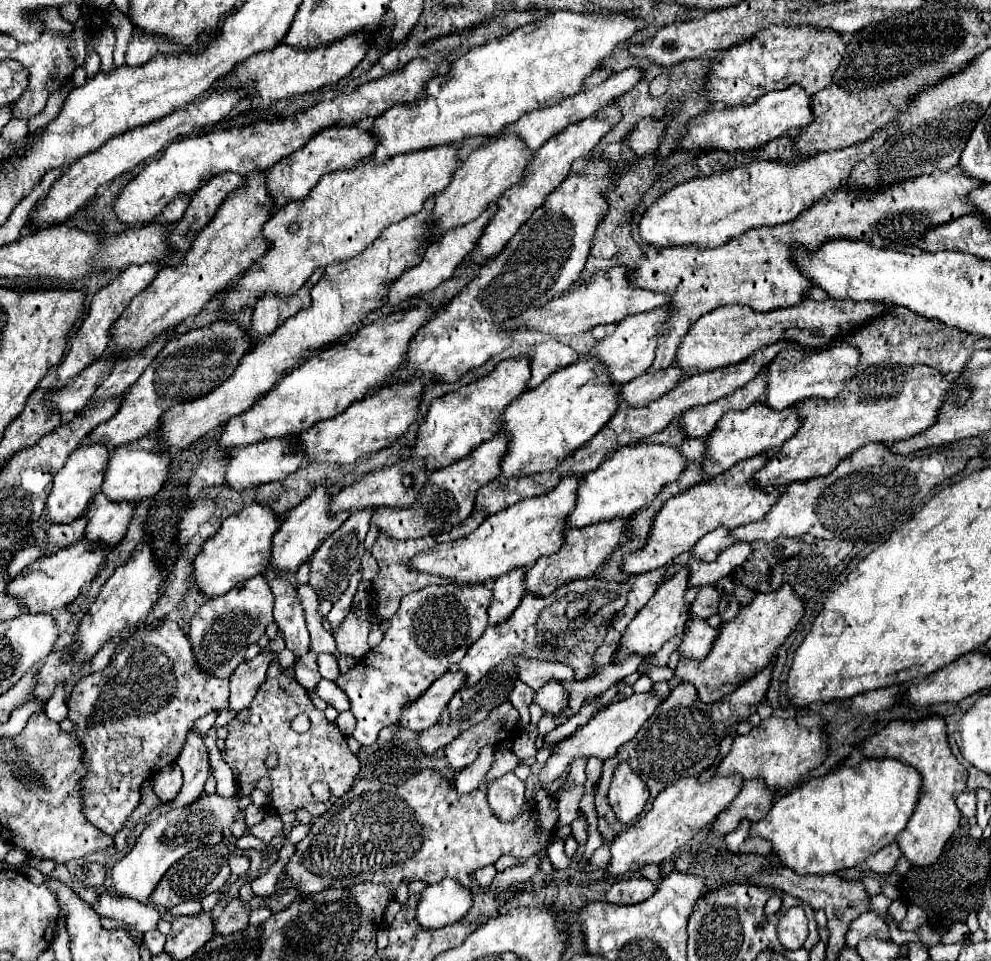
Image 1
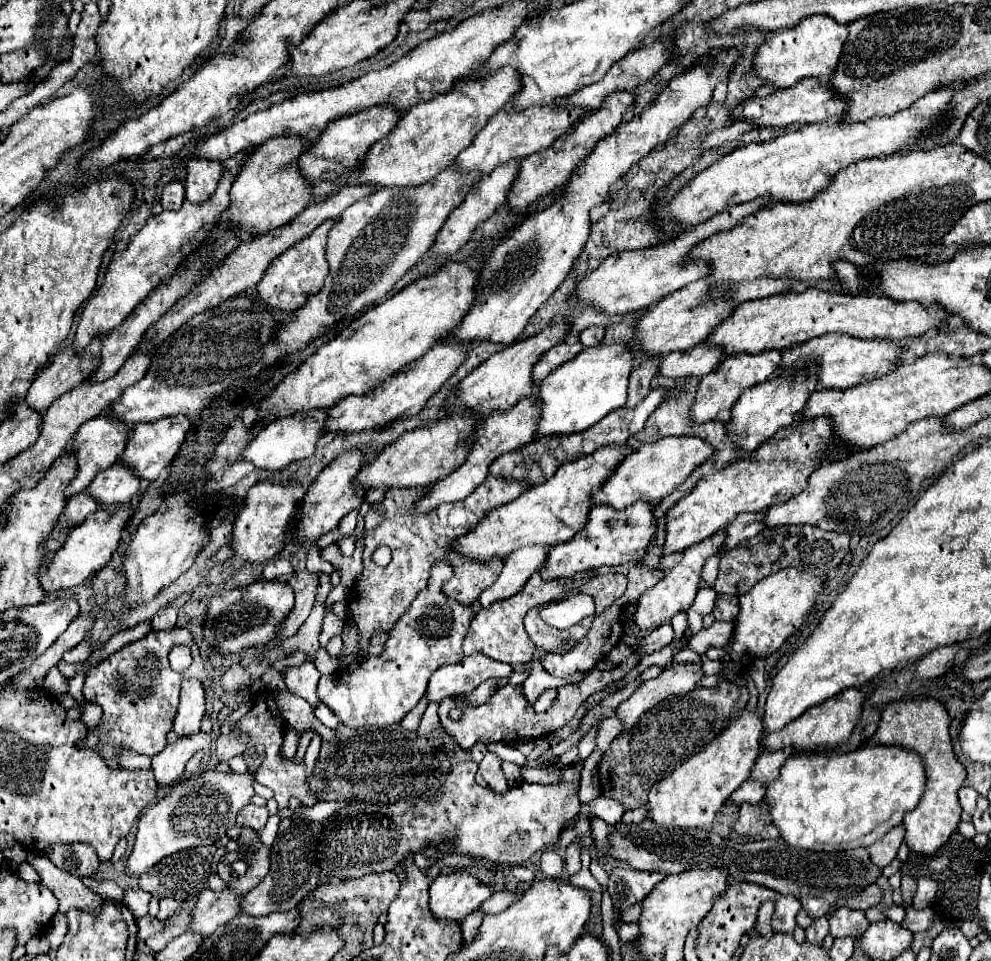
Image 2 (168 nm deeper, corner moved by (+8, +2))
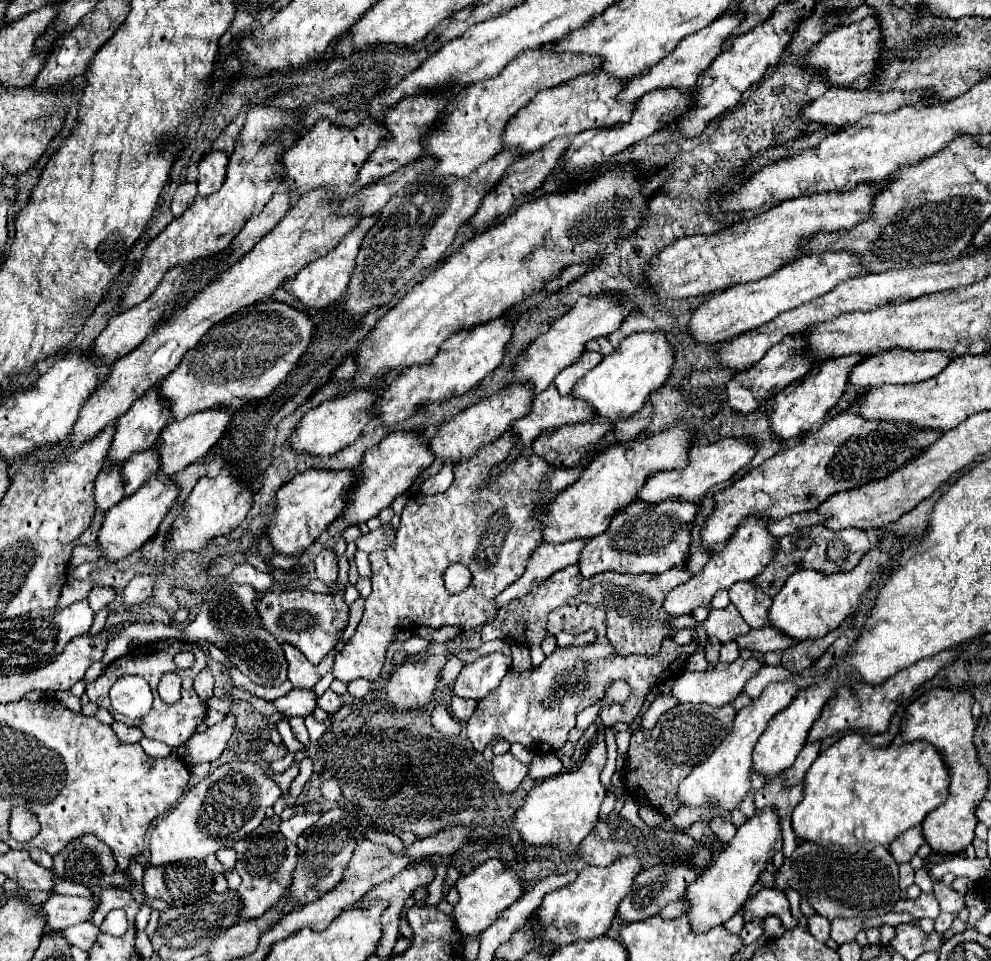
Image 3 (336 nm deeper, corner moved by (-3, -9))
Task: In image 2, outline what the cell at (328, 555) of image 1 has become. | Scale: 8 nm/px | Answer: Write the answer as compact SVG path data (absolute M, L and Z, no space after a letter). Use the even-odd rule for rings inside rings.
M354 509L354 511L350 511L350 513L340 521L340 525L338 525L340 535L342 535L342 537L352 535L352 533L354 533L354 529L356 529L356 521L358 521L358 511Z

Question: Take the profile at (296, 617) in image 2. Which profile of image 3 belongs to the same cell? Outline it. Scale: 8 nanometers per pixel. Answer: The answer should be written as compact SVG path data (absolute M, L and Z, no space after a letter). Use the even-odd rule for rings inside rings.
M323 550L321 554L317 554L315 576L327 586L331 586L337 580L337 560L335 560L335 554L331 550Z

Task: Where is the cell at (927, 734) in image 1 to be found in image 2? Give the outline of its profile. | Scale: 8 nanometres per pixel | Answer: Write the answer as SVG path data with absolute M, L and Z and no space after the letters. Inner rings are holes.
M904 697L900 701L892 701L884 711L882 719L878 725L878 731L874 735L876 743L882 745L900 745L904 749L914 749L924 757L926 773L928 773L928 783L926 791L916 805L914 811L910 811L904 817L904 827L906 827L906 845L924 855L936 853L948 837L956 831L960 823L960 813L962 807L958 803L958 789L964 785L966 779L966 769L964 765L956 759L954 749L952 749L952 739L950 739L950 715L944 707L944 703L936 699L916 699L916 697Z

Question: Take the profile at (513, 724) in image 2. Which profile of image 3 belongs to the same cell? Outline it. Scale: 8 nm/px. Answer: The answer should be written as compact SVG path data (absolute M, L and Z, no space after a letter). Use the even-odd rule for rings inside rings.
M601 630L597 640L589 646L575 646L565 650L555 648L555 652L547 656L539 668L533 670L531 678L521 678L515 670L509 670L509 674L503 678L503 684L499 684L495 692L477 702L475 712L465 724L465 734L477 752L483 752L483 748L495 736L503 736L511 744L533 744L533 748L537 750L559 750L565 746L569 732L575 728L575 716L587 706L599 702L605 694L605 688L615 680L625 680L633 688L633 694L629 698L629 706L619 706L619 714L615 714L613 710L613 724L633 722L643 706L647 690L683 672L689 654L693 654L697 646L699 644L695 640L687 646L679 646L671 638L665 638L661 644L661 652L655 656L631 654L623 658L611 648L605 632ZM623 712L629 712L629 716L623 718Z

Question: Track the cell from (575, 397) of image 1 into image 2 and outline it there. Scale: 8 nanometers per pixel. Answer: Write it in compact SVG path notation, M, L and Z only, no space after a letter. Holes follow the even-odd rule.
M612 343L584 349L574 359L552 371L538 389L538 397L542 399L538 437L584 431L608 413L624 407L628 397L628 377L632 373L632 361L634 351L628 345Z

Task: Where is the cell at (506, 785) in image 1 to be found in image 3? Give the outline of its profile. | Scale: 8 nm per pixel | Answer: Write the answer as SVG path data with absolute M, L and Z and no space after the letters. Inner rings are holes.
M509 752L493 758L493 782L499 786L501 792L507 792L507 794L515 792L521 780L527 776L527 772L529 772L529 766L515 760Z

